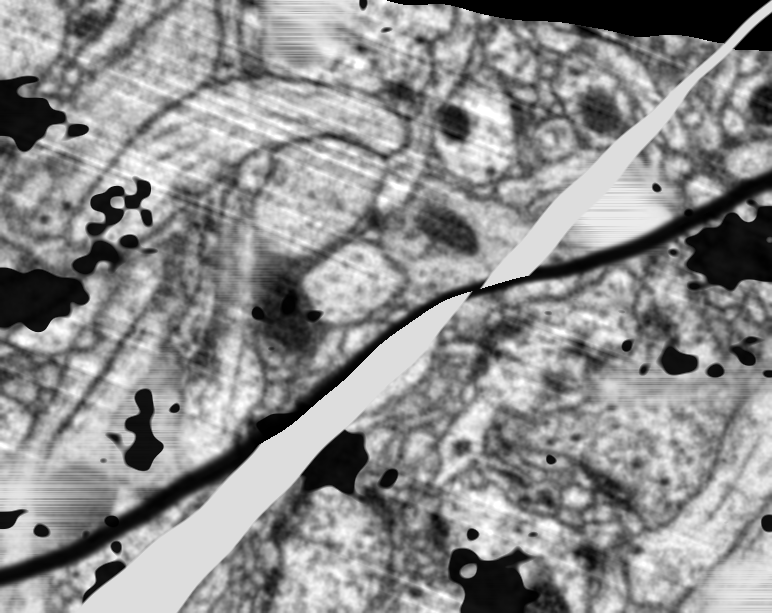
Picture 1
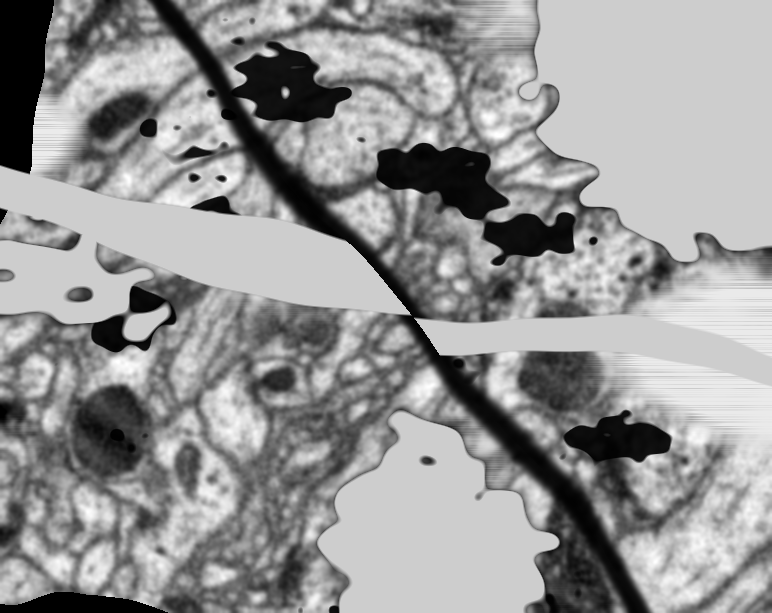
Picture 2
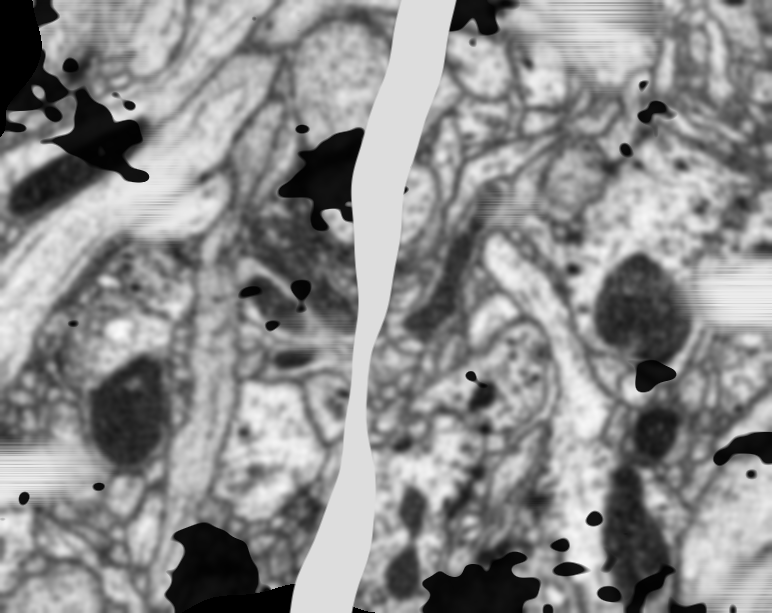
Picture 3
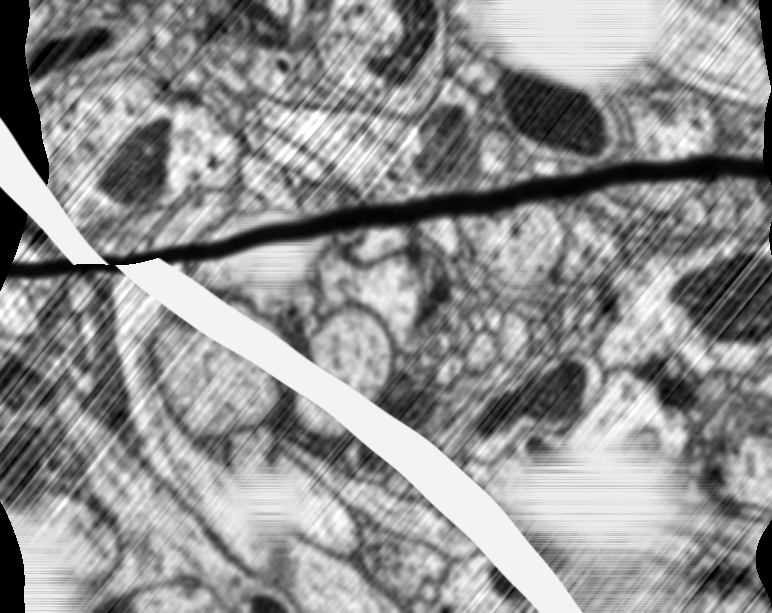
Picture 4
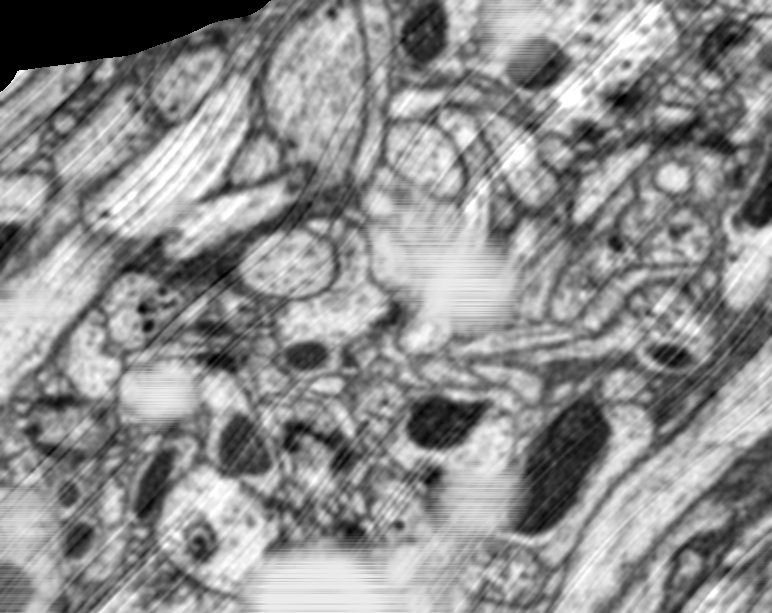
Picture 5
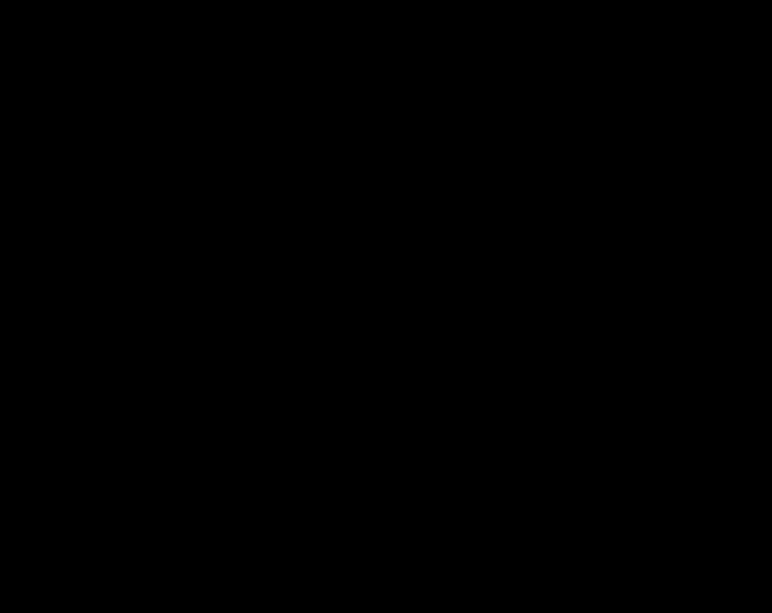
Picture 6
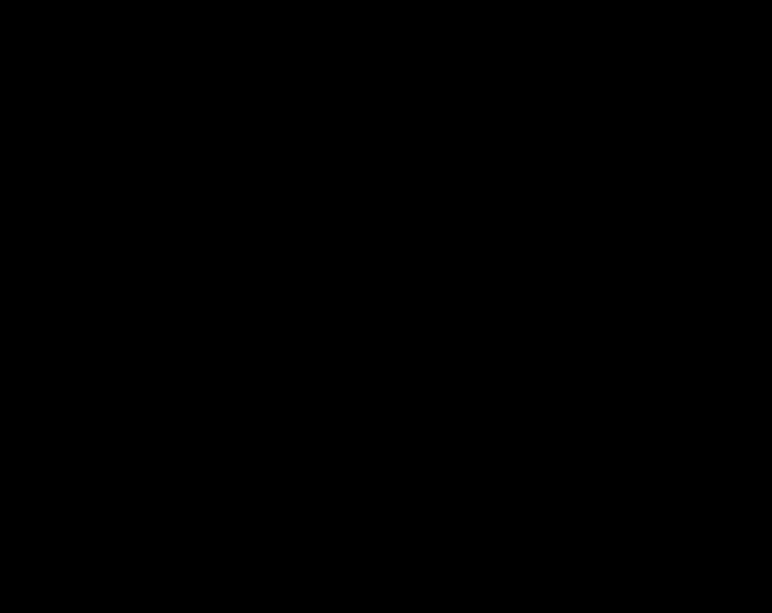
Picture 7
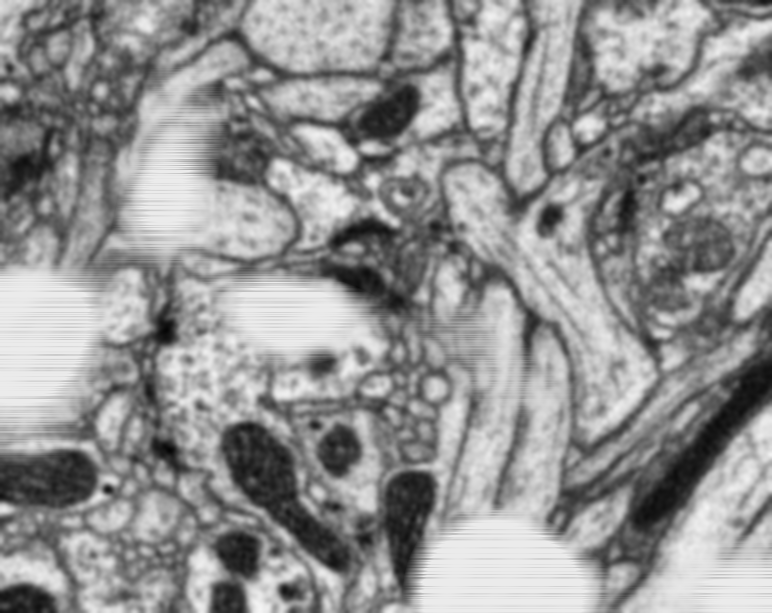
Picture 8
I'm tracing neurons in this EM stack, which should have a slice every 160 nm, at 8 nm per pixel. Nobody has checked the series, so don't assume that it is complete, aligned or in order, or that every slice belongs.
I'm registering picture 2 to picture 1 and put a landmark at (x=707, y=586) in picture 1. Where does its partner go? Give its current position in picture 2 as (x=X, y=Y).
(x=689, y=603)

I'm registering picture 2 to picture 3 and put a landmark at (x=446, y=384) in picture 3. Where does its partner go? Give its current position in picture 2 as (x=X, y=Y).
(x=397, y=397)

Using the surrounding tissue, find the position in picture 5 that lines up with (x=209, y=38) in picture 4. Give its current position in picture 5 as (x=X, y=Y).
(x=690, y=144)

